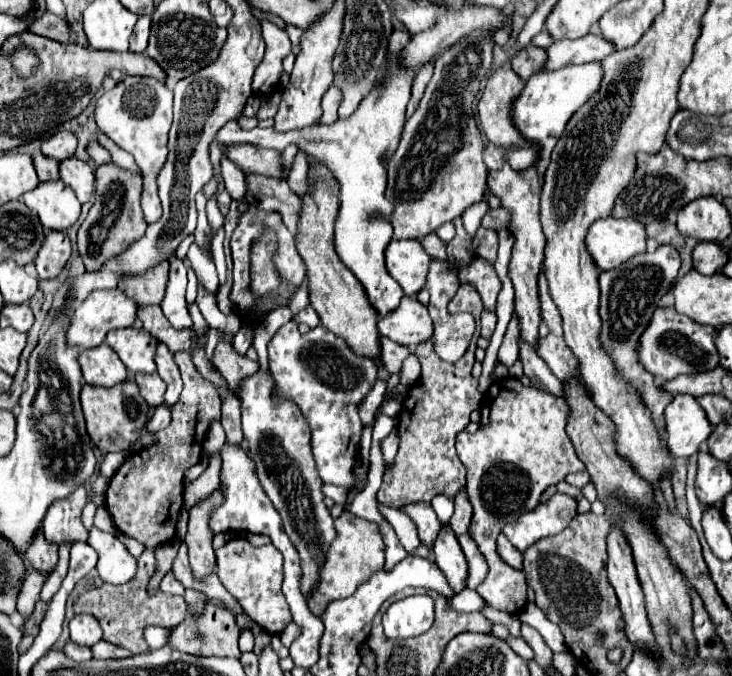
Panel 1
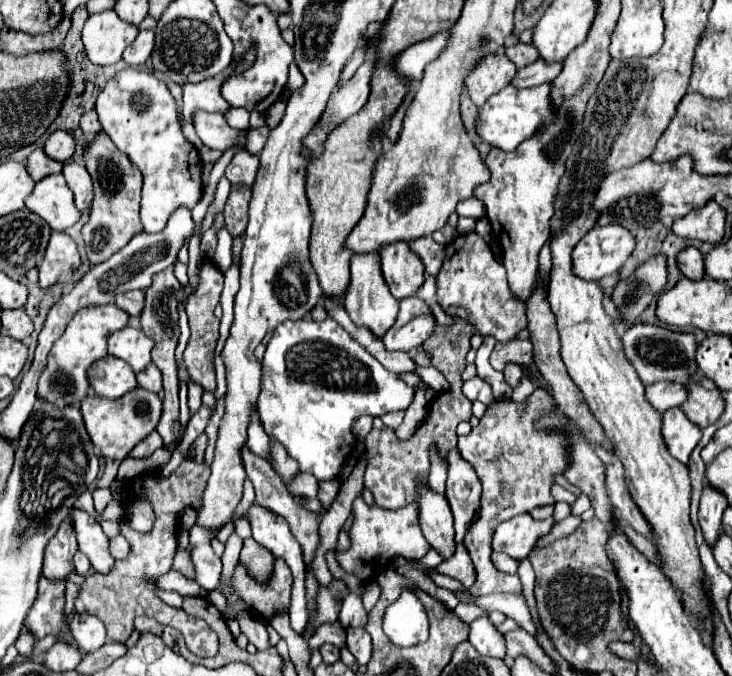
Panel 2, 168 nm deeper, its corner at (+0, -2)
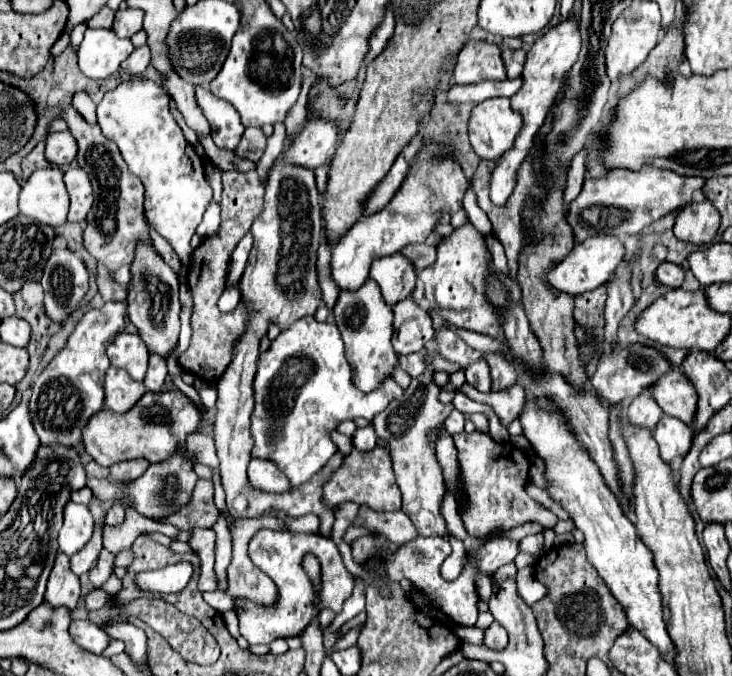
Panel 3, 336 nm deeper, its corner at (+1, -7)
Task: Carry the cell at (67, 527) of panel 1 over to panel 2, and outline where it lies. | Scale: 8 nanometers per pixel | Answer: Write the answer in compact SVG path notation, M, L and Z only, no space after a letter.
M67 517L61 523L57 535L47 545L43 577L51 579L51 581L65 581L67 575L75 571L75 567L73 567L75 553L77 553L77 539L75 539L75 531L71 527L71 519Z

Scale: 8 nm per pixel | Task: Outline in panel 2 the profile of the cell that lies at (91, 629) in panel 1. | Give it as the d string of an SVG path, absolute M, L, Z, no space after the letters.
M75 613L69 621L71 633L75 643L79 645L79 649L83 649L85 653L97 651L101 645L107 643L107 635L105 635L105 625L101 619L97 619L95 615L81 615Z

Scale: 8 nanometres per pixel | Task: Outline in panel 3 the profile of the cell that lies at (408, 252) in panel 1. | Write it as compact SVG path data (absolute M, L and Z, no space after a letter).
M400 252L374 260L374 264L370 268L370 278L374 278L378 282L382 296L390 306L408 298L416 286L414 266Z

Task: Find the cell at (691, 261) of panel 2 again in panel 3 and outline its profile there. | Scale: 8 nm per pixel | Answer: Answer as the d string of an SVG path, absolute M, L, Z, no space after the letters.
M662 262L656 270L656 280L670 288L680 288L684 284L684 278L686 278L684 268L674 262Z

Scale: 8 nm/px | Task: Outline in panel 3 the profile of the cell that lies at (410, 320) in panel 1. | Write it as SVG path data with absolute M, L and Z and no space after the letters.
M406 298L394 306L392 346L398 356L418 352L434 338L430 314L420 308L414 298Z

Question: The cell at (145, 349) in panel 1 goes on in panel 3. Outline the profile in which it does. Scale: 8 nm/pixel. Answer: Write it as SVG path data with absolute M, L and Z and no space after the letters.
M122 332L106 348L112 366L126 370L134 380L144 380L148 368L148 348L138 334Z

